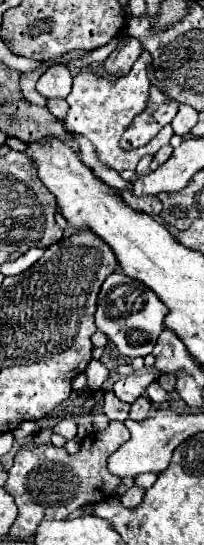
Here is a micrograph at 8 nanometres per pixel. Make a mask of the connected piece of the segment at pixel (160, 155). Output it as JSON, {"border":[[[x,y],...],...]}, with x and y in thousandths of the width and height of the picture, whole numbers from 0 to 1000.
{"border":[[[814,264],[814,268],[794,268],[775,279],[765,279],[765,286],[745,290],[745,301],[735,301],[735,312],[765,312],[784,301],[804,301],[824,290],[833,290],[833,283],[843,283],[843,268],[833,264]]]}

